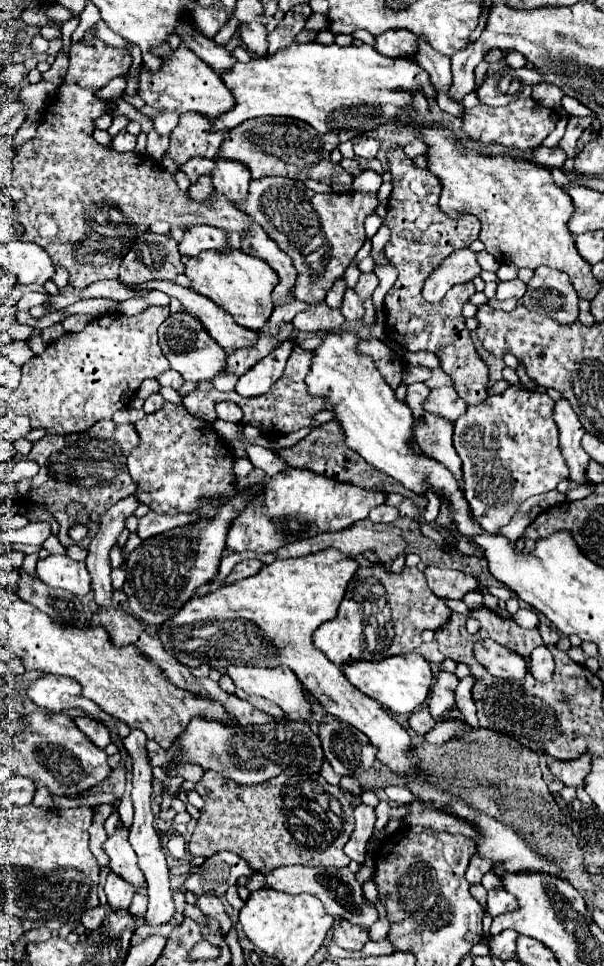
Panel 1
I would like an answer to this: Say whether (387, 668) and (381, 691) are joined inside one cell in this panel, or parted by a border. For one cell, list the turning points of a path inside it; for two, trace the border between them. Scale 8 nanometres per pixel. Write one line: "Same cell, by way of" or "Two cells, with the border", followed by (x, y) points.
Same cell, by way of (391, 680)

